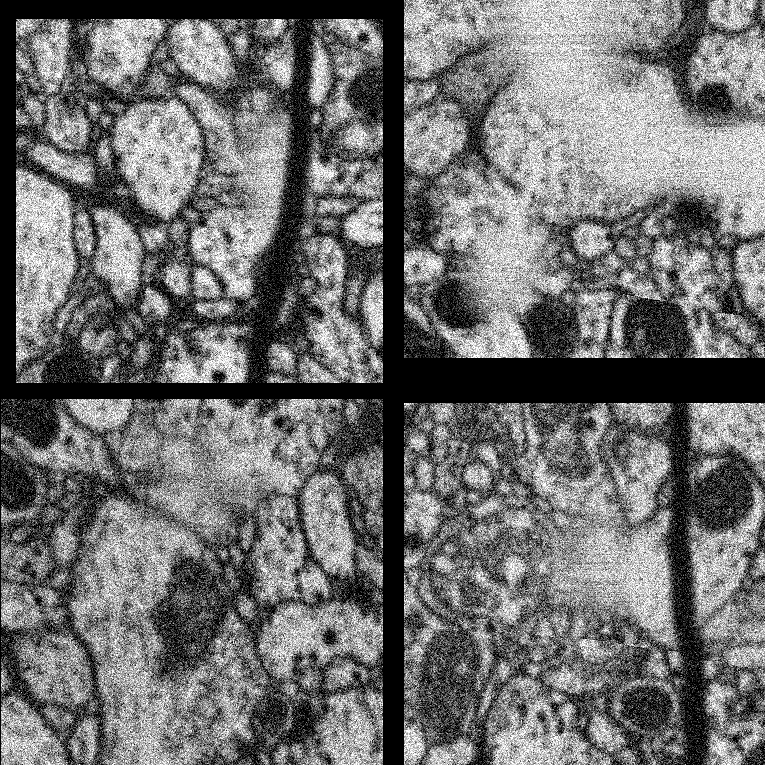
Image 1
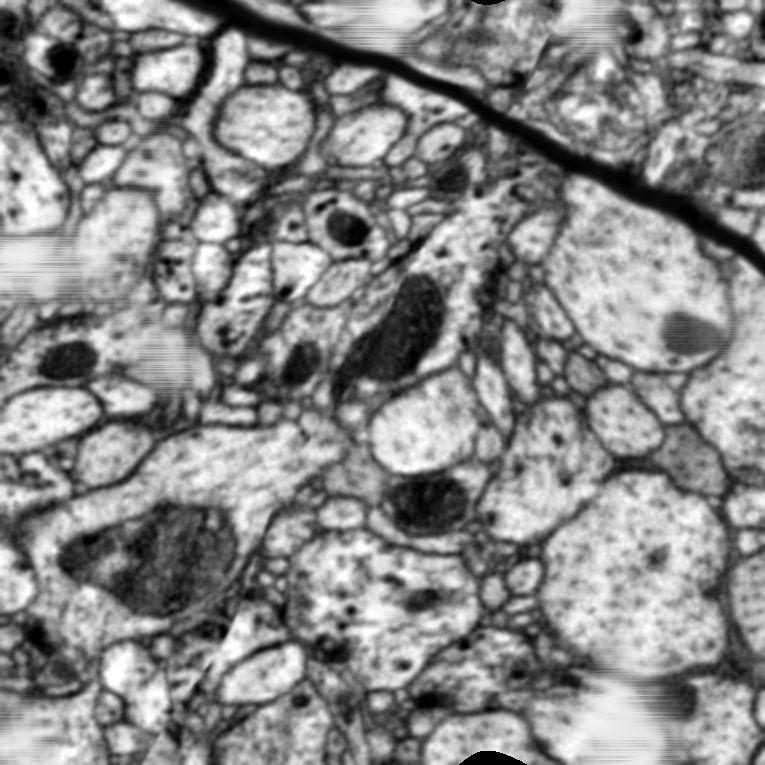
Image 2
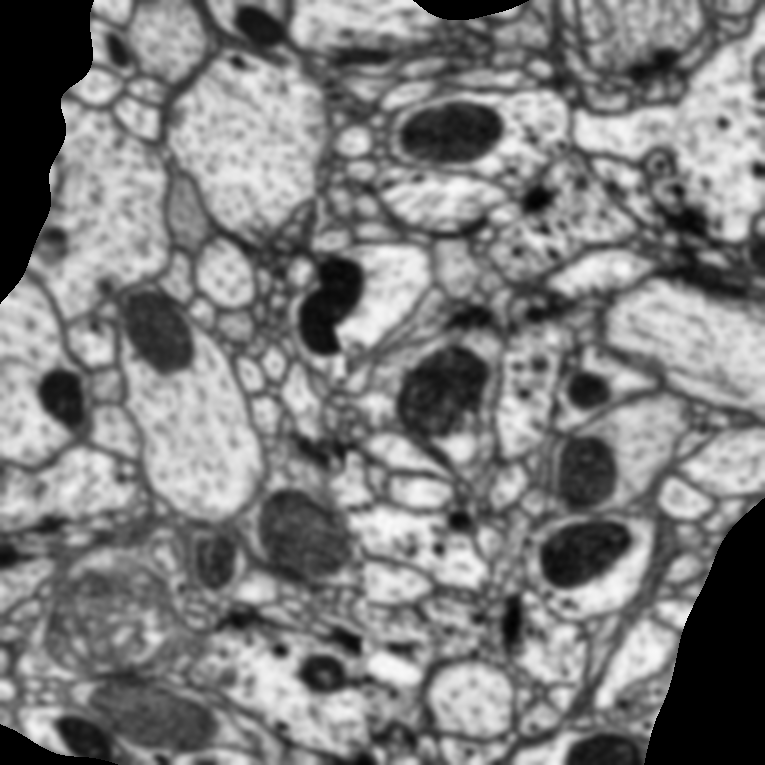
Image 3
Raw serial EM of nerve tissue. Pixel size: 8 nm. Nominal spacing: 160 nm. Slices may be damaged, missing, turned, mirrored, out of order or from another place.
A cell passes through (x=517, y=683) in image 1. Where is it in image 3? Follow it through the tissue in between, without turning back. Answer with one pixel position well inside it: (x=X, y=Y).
(x=352, y=700)

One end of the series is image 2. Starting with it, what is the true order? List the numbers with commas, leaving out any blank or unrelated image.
2, 1, 3

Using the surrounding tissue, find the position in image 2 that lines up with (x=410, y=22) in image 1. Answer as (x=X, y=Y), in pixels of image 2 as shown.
(x=720, y=391)

